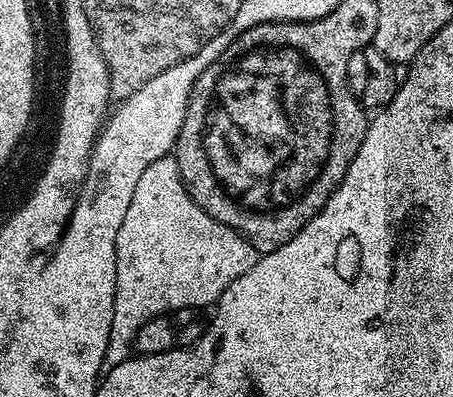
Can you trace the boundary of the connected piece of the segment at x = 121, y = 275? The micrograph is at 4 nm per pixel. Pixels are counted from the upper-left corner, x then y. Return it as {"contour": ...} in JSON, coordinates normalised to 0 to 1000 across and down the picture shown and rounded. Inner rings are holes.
{"contour":[[[380,388],[351,395],[351,406],[333,406],[298,466],[289,516],[280,516],[272,567],[263,567],[263,587],[254,597],[254,788],[245,798],[232,924],[252,924],[287,902],[300,841],[320,811],[344,793],[371,796],[404,771],[453,778],[459,763],[461,771],[477,766],[501,718],[510,718],[519,698],[536,698],[536,688],[545,688],[570,650],[572,635],[530,587],[475,557],[466,537],[457,537],[422,499]]]}

